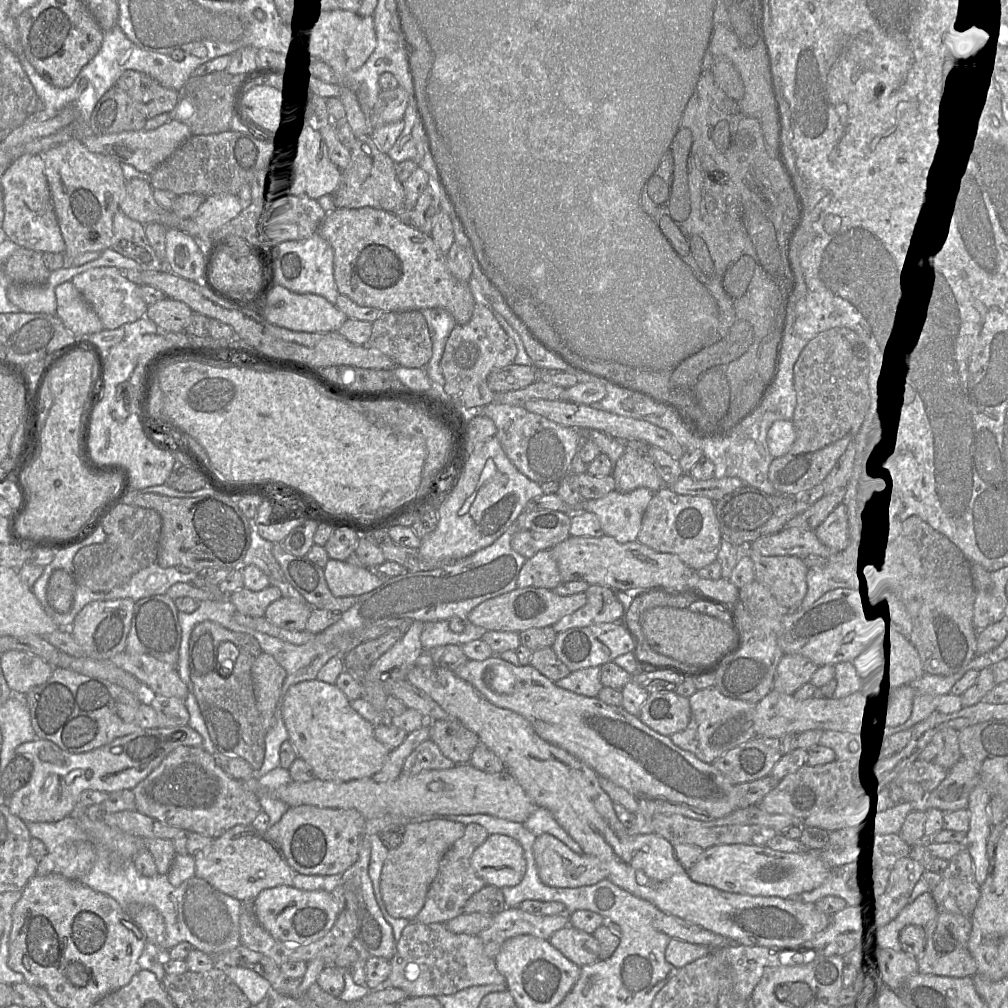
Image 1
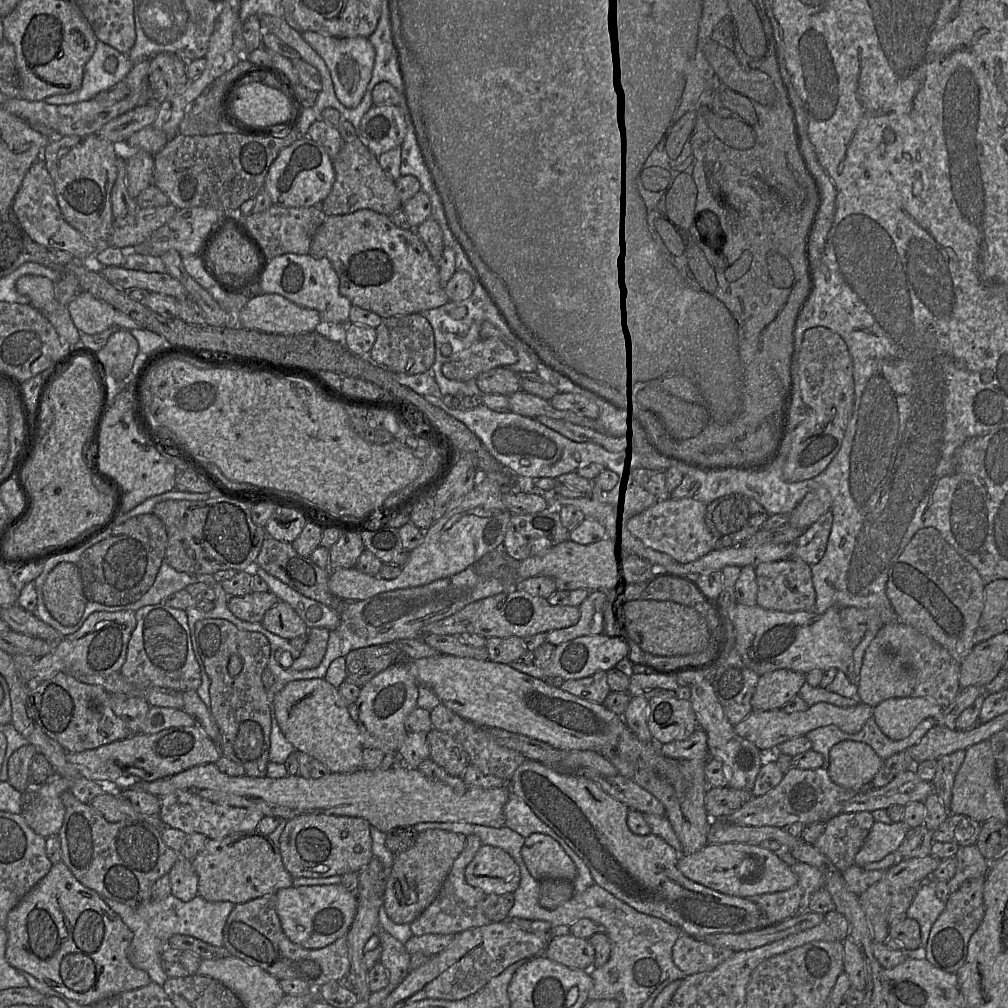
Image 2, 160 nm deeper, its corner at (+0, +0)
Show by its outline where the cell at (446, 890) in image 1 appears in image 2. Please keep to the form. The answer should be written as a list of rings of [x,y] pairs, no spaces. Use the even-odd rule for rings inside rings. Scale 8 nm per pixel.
[[[476,835],[466,836],[466,844],[455,859],[442,887],[433,902],[410,925],[413,936],[425,934],[458,934],[465,930],[484,926],[490,923],[483,914],[482,902],[485,894],[465,880],[465,868],[472,861],[482,842]]]

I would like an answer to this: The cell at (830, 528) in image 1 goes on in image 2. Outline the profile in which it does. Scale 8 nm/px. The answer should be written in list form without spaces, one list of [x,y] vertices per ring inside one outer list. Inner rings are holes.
[[[831,510],[821,515],[793,542],[793,558],[809,565],[818,563],[826,551],[833,523]]]

